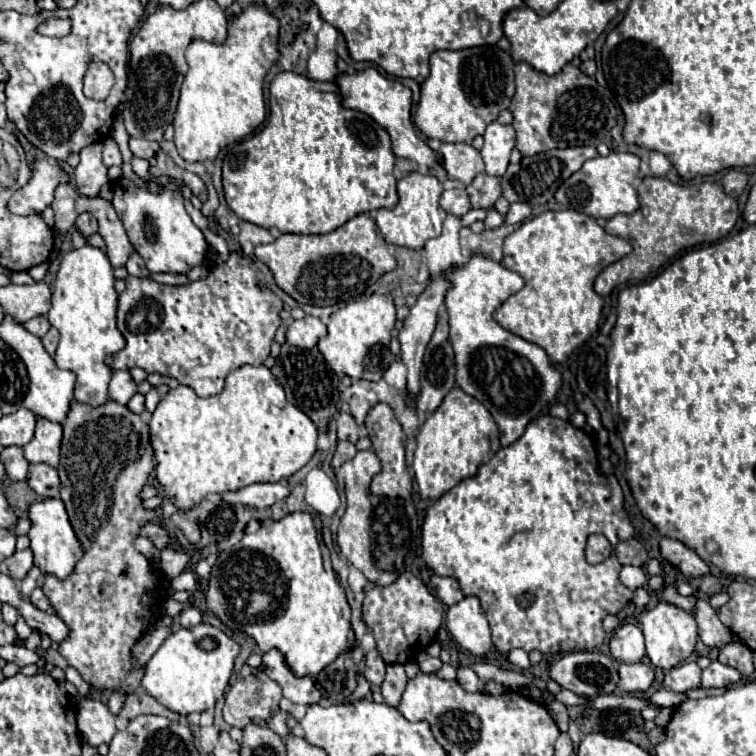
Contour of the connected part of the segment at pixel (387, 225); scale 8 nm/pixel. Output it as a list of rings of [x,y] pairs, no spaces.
[[[413,171],[407,177],[403,177],[397,185],[399,191],[399,203],[395,209],[379,209],[375,213],[375,223],[387,241],[388,248],[391,247],[393,256],[397,247],[411,247],[413,251],[421,251],[425,247],[425,241],[431,237],[437,237],[443,231],[443,219],[451,215],[441,209],[439,197],[443,193],[443,185],[435,175]]]

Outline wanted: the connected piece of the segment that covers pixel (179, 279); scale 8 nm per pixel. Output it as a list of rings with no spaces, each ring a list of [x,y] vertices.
[[[151,273],[149,279],[155,283],[171,283],[171,285],[189,283],[189,279],[185,275],[173,275],[173,273]]]

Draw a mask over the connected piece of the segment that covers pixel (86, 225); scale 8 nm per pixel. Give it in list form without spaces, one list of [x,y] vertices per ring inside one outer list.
[[[83,212],[76,219],[75,225],[85,237],[91,237],[97,233],[97,219],[90,213]]]

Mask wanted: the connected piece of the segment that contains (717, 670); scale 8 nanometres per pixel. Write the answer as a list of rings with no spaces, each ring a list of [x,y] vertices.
[[[711,661],[711,665],[703,671],[703,689],[721,689],[721,687],[731,687],[741,681],[741,673],[729,665],[723,665],[719,661]]]

